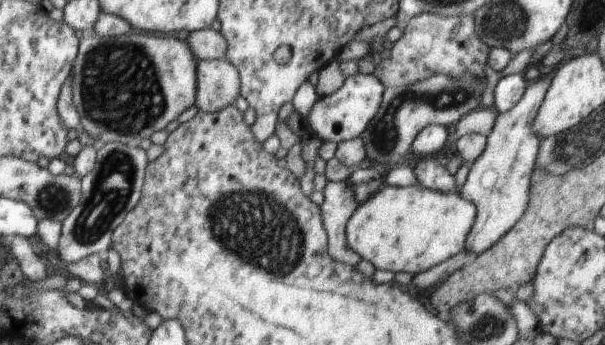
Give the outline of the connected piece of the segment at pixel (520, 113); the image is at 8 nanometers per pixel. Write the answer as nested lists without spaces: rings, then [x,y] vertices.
[[[558,63],[552,69],[546,70],[547,73],[539,80],[530,81],[525,94],[511,110],[498,113],[483,154],[470,165],[467,180],[459,189],[461,196],[465,200],[469,199],[476,207],[475,222],[463,248],[463,251],[475,257],[499,242],[527,210],[531,179],[534,178],[540,147],[539,136],[533,132],[533,120],[551,86],[555,72],[559,70],[559,65]]]

